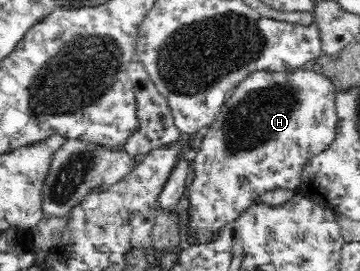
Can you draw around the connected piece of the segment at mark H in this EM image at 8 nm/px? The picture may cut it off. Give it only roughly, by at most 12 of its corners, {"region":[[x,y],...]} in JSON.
{"region":[[254,72],[194,160],[212,240],[334,141],[329,74]]}

